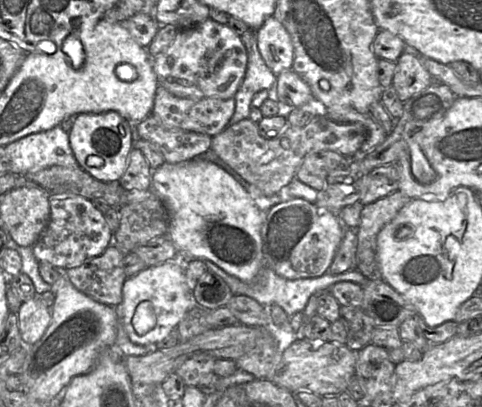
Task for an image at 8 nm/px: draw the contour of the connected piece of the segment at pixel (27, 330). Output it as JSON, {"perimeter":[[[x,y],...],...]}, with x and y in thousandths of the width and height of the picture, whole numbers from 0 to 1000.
{"perimeter":[[[75,725],[44,747],[35,779],[46,835],[56,848],[66,848],[87,830],[102,803],[108,784],[106,757]]]}

